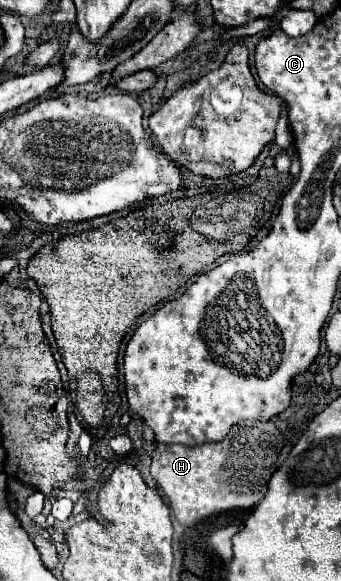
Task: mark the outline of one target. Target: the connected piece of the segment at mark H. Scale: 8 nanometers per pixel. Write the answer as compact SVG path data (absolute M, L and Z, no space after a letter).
M242 420L242 424L234 424L226 440L220 442L200 446L158 444L152 456L150 472L168 496L176 520L190 526L196 520L220 510L248 510L258 504L260 498L266 494L266 484L270 476L278 468L278 454L282 450L282 442L284 436L272 420Z

